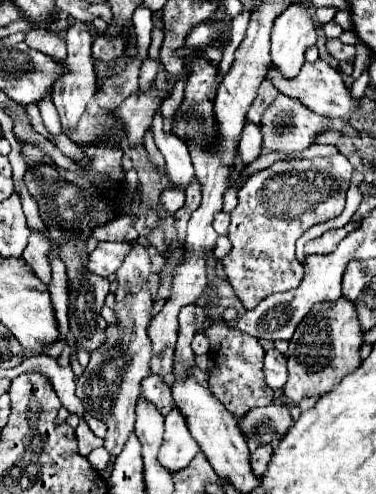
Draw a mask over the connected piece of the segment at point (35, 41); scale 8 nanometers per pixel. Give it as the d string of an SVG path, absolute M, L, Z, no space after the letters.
M30 30L24 38L24 42L30 48L36 48L56 60L62 62L62 58L66 58L66 40L62 32L54 32L54 30Z

